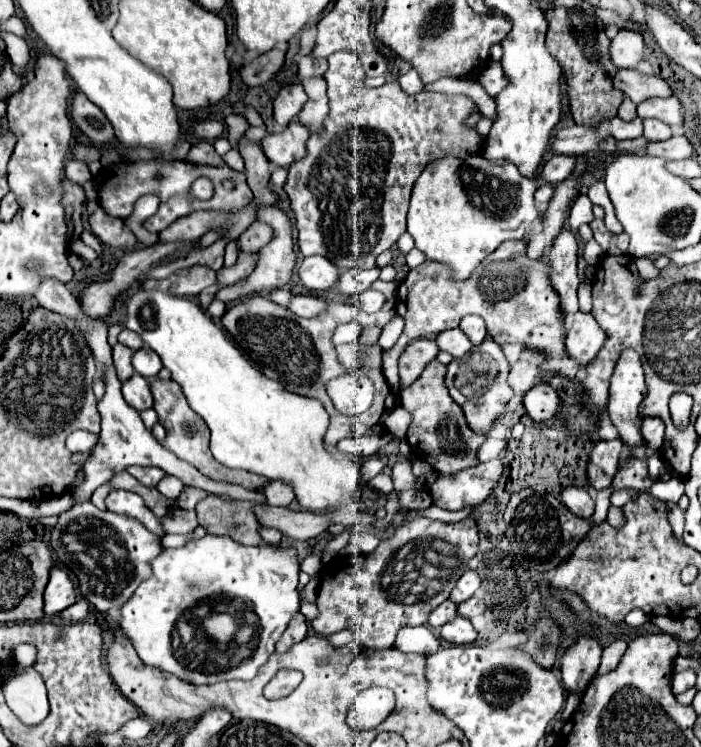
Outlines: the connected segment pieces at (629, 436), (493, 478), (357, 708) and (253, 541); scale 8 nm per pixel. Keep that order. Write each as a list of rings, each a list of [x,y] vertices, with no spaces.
[[[626,348],[622,350],[616,366],[614,366],[614,372],[612,372],[612,378],[610,378],[610,404],[608,404],[608,410],[610,410],[610,418],[614,422],[614,426],[618,428],[620,432],[620,440],[624,442],[624,450],[620,454],[620,462],[618,466],[628,466],[628,462],[634,458],[630,448],[636,448],[636,446],[642,446],[646,448],[646,442],[640,434],[640,414],[638,414],[638,406],[642,404],[642,400],[646,398],[648,394],[648,388],[646,388],[646,382],[644,382],[644,370],[642,370],[642,362],[640,362],[640,356],[634,348]]]
[[[499,458],[490,460],[486,463],[480,463],[475,467],[467,468],[458,474],[442,475],[438,473],[436,484],[428,490],[428,494],[432,496],[434,504],[444,508],[444,510],[462,510],[466,506],[478,506],[482,504],[488,494],[494,490],[500,474],[503,473],[505,464]]]
[[[372,687],[359,692],[348,712],[348,724],[354,730],[376,728],[386,714],[394,710],[394,694],[385,687]]]
[[[206,496],[196,504],[196,514],[200,526],[204,526],[210,534],[220,534],[220,536],[230,536],[236,542],[244,546],[264,546],[264,540],[260,538],[260,522],[248,502],[226,502],[218,496]]]

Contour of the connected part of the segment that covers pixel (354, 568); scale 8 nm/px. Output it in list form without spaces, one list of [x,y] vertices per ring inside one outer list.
[[[398,510],[392,518],[396,528],[390,536],[382,538],[378,548],[370,554],[358,556],[336,556],[320,570],[318,586],[318,616],[312,620],[312,628],[320,636],[330,636],[340,630],[350,630],[368,648],[392,648],[396,634],[402,626],[420,626],[428,622],[428,614],[448,600],[456,580],[468,570],[470,558],[478,552],[478,526],[474,518],[464,518],[456,524],[446,524],[418,516],[406,520],[406,512]]]

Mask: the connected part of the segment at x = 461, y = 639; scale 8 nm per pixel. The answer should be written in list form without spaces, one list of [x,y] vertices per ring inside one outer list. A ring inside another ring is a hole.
[[[458,616],[456,620],[452,620],[452,622],[448,622],[446,626],[440,628],[440,636],[448,644],[464,646],[464,644],[472,644],[476,640],[476,630],[472,628],[468,618]]]

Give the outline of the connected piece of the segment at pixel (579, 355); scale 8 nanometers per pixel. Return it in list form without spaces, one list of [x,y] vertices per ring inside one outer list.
[[[576,312],[568,328],[566,350],[570,358],[574,358],[578,364],[588,364],[596,358],[598,350],[604,344],[604,338],[604,330],[598,326],[592,314]]]

